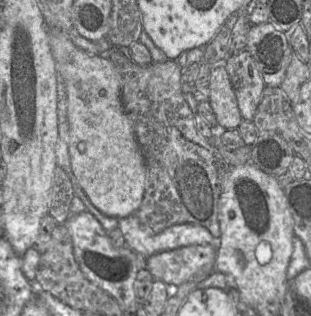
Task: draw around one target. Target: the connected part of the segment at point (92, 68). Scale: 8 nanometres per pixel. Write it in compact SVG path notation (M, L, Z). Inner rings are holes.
M48 29L48 35L56 71L62 76L67 92L69 154L73 173L91 203L101 213L116 219L134 215L143 200L147 169L132 122L123 108L120 74L108 57L88 54L77 47L66 32Z

